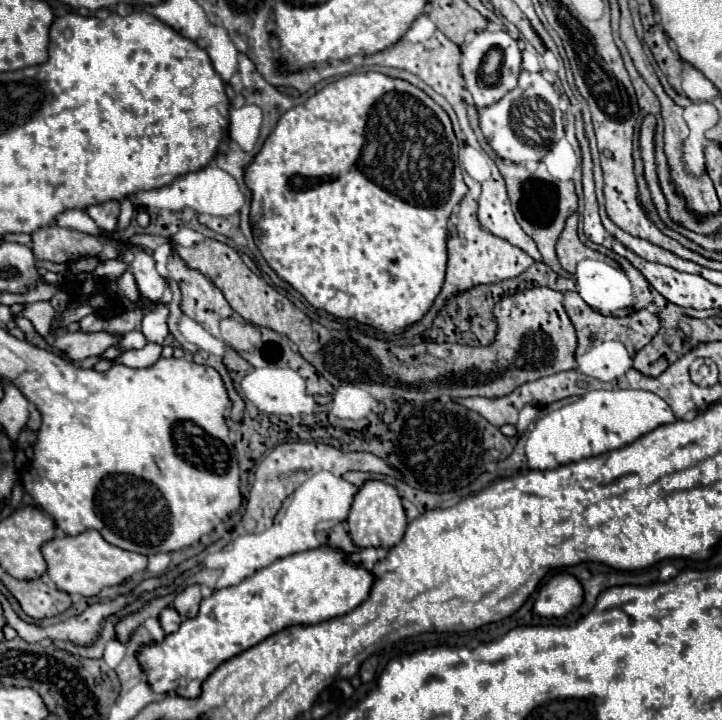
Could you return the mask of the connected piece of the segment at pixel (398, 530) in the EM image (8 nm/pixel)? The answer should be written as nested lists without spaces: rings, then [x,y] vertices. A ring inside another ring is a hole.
[[[381,480],[365,482],[353,500],[351,512],[347,516],[347,524],[349,524],[351,540],[361,548],[369,548],[369,546],[393,548],[395,544],[399,544],[407,528],[407,516],[401,498],[397,494],[397,488]]]

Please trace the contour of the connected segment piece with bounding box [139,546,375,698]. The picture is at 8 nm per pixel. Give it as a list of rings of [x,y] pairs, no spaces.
[[[319,546],[279,558],[241,584],[215,590],[213,596],[203,598],[199,614],[187,618],[179,630],[165,636],[161,644],[145,646],[139,652],[139,662],[145,666],[153,692],[177,692],[183,698],[195,698],[201,692],[201,682],[223,662],[289,626],[319,624],[351,612],[367,600],[373,582],[373,572],[353,564],[349,556],[337,548]]]

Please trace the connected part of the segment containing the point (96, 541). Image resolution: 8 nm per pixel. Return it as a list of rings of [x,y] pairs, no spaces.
[[[87,530],[77,536],[53,538],[51,542],[43,544],[41,550],[47,560],[49,578],[57,584],[59,590],[63,590],[67,594],[97,596],[103,588],[117,586],[117,584],[125,582],[129,576],[143,572],[147,566],[147,556],[107,544],[103,540],[103,536],[99,536],[99,532],[95,532],[95,530]]]

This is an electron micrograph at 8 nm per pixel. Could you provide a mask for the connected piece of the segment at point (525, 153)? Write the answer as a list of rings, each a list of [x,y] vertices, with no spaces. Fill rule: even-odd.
[[[521,70],[517,86],[507,92],[499,102],[479,112],[479,126],[489,146],[507,160],[513,162],[539,162],[547,150],[563,136],[559,94],[539,74]]]

